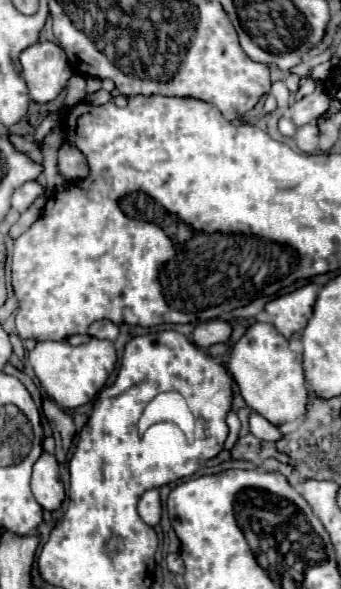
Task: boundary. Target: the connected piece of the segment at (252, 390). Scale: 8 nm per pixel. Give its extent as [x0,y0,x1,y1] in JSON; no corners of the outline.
[228,323,308,427]

